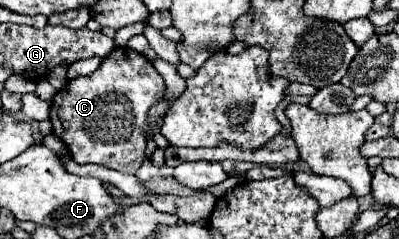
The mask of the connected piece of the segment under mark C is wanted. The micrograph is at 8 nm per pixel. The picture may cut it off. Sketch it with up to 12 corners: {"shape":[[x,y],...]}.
{"shape":[[113,49],[51,105],[73,161],[135,173],[165,81]]}

